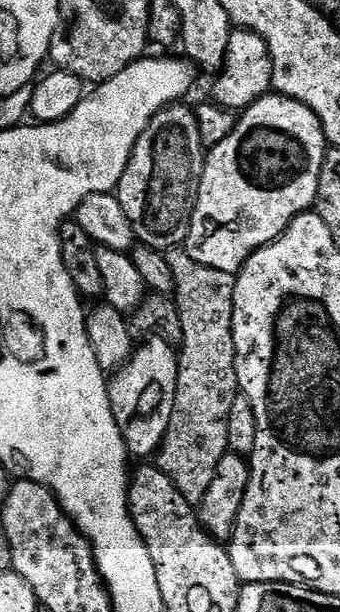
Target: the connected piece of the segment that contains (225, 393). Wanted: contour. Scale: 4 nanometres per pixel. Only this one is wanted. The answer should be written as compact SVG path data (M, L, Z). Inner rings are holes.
M172 249L166 252L169 269L173 269L175 289L173 298L181 317L183 341L178 348L179 368L177 369L177 397L175 412L169 421L169 429L163 438L163 446L157 455L157 463L163 472L173 481L177 493L193 505L205 497L221 457L229 454L229 409L241 393L235 368L235 346L233 345L233 293L235 292L235 275L230 271L209 269L201 261L193 261L186 249Z

